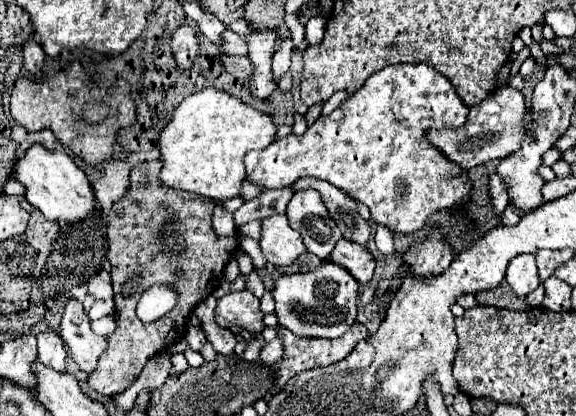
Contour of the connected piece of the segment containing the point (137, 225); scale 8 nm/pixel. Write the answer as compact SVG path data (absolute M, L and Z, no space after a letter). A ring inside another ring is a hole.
M160 160L144 162L132 168L130 172L130 188L128 192L114 202L110 214L108 214L108 260L112 264L112 286L114 286L114 302L116 302L116 332L108 336L108 348L100 356L96 370L90 374L88 386L94 388L102 396L114 396L124 392L142 372L144 364L156 356L158 352L164 352L172 344L184 338L184 328L188 326L188 318L198 302L208 298L218 284L222 282L224 266L228 260L234 258L240 246L238 234L234 236L218 236L212 228L212 212L216 202L208 200L206 196L196 196L192 192L176 192L172 188L164 188L160 184ZM158 282L172 284L178 292L178 304L176 308L166 316L152 324L144 324L136 316L136 304L146 288Z

